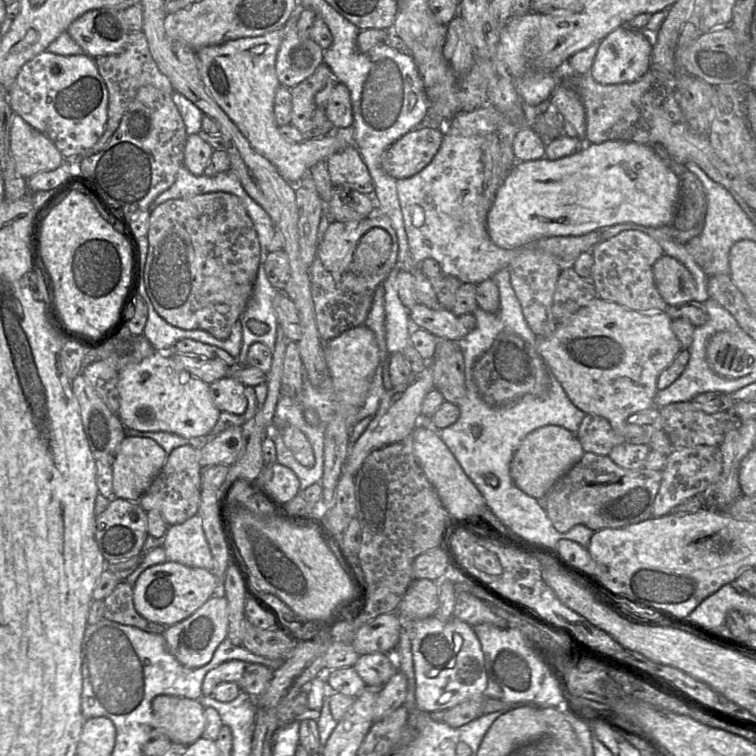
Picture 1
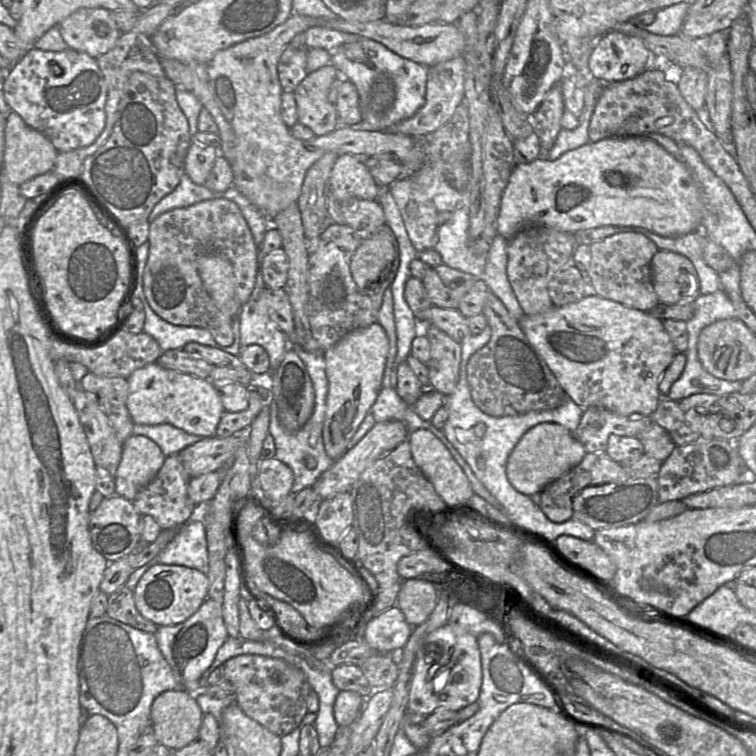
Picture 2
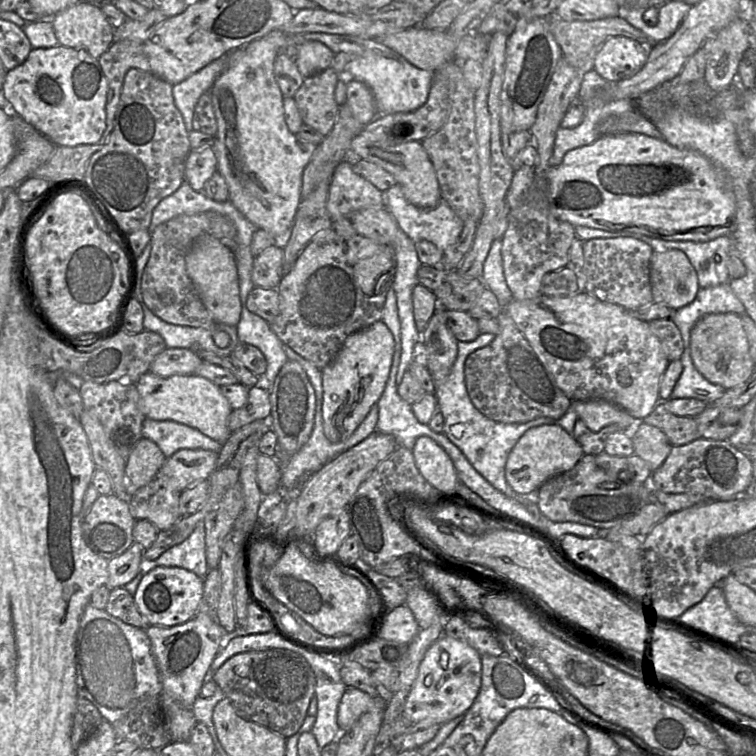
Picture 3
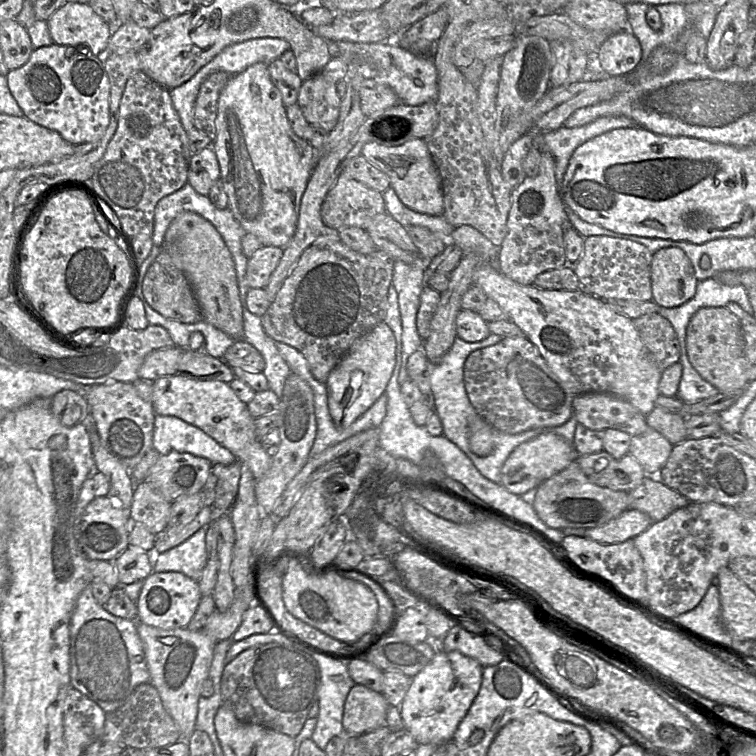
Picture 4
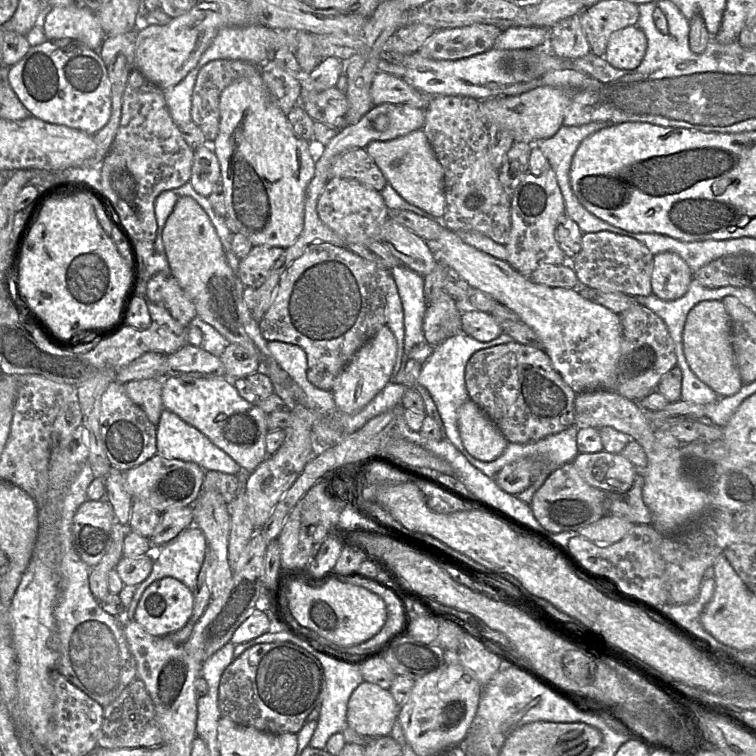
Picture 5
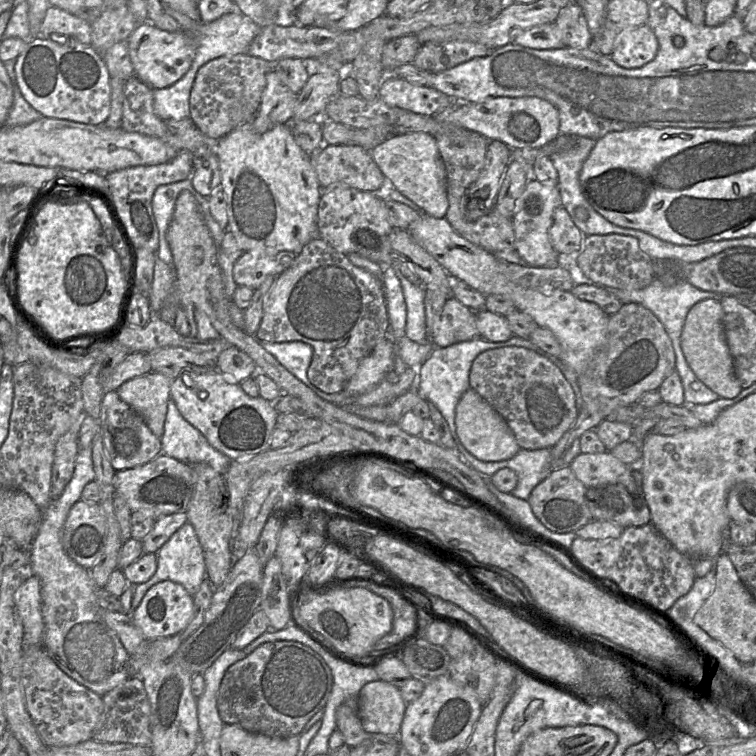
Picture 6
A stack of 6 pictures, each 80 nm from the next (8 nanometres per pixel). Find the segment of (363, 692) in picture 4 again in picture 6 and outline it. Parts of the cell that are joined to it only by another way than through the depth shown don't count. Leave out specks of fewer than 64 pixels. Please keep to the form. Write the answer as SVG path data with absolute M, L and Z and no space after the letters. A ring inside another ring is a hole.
M375 680L365 684L358 698L358 714L367 732L398 736L407 703L398 687Z

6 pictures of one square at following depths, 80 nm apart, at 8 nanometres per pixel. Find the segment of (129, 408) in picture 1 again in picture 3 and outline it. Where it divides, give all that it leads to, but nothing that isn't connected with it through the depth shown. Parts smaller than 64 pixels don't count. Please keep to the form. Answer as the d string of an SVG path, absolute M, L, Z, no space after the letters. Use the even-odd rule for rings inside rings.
M150 371L143 374L135 384L139 394L139 409L148 419L172 420L198 429L220 443L230 437L228 417L232 408L220 387L197 375L172 375L160 377Z

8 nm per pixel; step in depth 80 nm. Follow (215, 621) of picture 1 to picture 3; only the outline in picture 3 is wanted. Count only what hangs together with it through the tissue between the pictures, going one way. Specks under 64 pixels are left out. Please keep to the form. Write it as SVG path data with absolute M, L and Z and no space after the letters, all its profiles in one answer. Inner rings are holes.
M204 612L185 623L171 627L152 626L145 630L151 642L151 651L159 670L163 690L183 706L192 708L201 688L208 679L210 666L226 640L226 631L215 615Z

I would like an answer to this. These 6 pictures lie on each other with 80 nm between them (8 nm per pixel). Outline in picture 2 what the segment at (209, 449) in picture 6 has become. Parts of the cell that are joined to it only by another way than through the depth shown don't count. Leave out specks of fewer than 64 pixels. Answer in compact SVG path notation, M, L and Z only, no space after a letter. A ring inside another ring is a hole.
M167 423L158 425L134 424L133 435L146 436L152 439L166 457L177 454L184 448L203 439L202 436L189 434Z

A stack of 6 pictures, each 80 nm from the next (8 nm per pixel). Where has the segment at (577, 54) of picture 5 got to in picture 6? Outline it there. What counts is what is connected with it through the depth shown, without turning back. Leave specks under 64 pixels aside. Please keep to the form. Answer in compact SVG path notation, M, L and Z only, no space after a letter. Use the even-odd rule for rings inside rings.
M570 2L559 13L554 22L565 48L585 49L591 47L592 35L582 8Z

